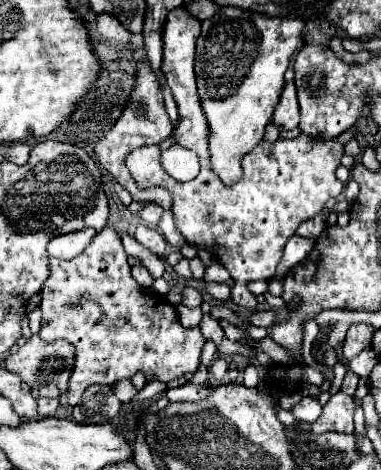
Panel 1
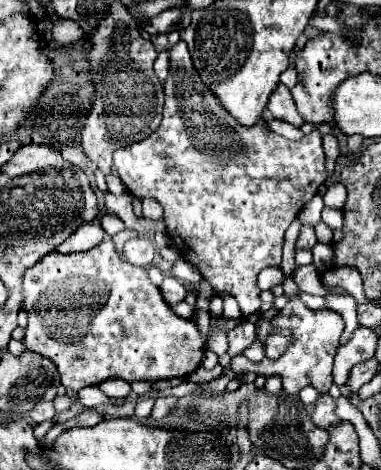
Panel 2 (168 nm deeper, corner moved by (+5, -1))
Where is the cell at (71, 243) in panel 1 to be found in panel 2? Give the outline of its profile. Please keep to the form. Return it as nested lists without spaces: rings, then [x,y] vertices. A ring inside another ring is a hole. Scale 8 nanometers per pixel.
[[[86,223],[84,227],[80,227],[76,233],[72,233],[56,251],[58,253],[78,253],[78,251],[88,251],[92,247],[96,247],[96,243],[100,243],[104,239],[102,235],[102,227],[98,223]]]

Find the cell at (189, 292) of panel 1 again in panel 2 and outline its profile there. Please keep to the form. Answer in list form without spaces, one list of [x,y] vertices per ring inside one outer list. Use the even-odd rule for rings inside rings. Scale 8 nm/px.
[[[166,277],[162,281],[162,285],[160,285],[160,291],[162,291],[162,297],[164,297],[164,301],[168,305],[176,305],[176,303],[180,303],[180,301],[186,299],[184,285],[178,279],[174,279],[174,277]]]

